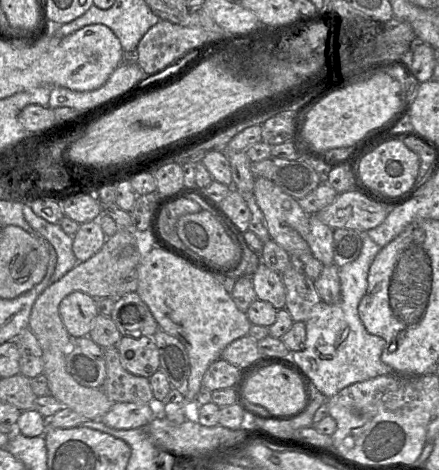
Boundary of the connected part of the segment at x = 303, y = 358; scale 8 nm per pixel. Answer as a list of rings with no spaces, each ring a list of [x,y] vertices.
[[[366,233],[360,234],[362,248],[359,256],[338,268],[341,300],[336,304],[327,304],[321,300],[311,309],[309,318],[304,322],[305,347],[301,351],[292,352],[290,356],[326,398],[331,398],[351,384],[393,373],[393,369],[381,361],[384,340],[370,334],[358,314],[359,302],[367,289],[369,268],[381,249]]]

